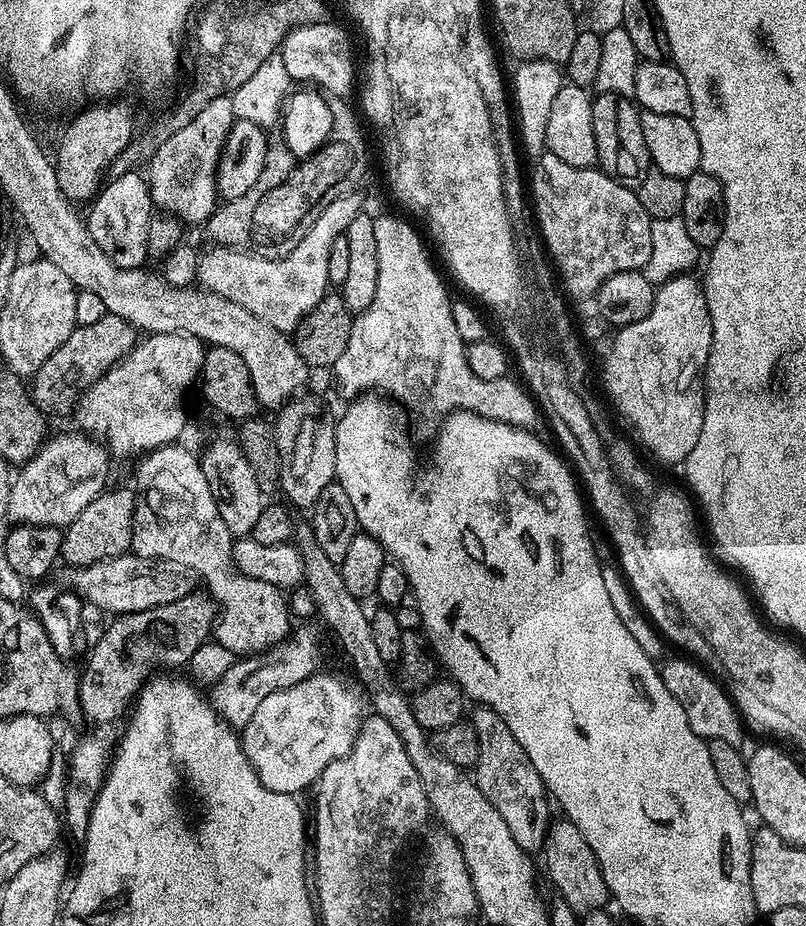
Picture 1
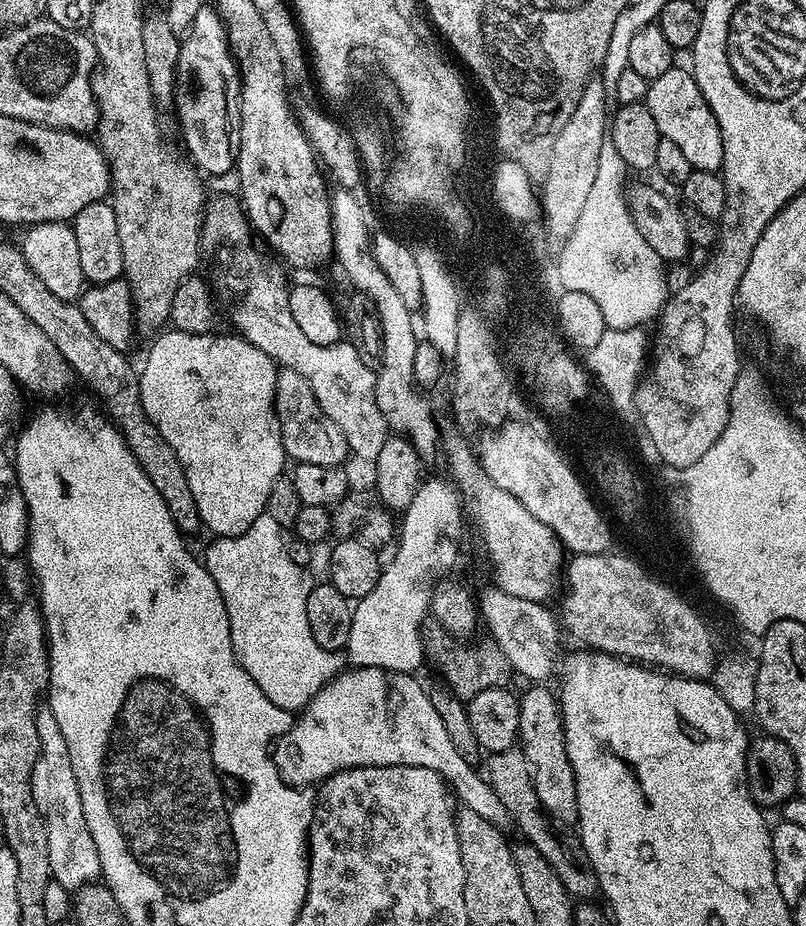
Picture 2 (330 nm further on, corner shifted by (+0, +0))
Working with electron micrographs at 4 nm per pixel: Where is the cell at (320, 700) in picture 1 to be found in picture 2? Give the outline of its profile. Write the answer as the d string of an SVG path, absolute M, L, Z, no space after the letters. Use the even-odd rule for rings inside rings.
M353 666L338 673L329 684L320 688L319 694L293 719L291 728L276 741L274 759L278 774L293 788L307 789L312 786L308 784L323 782L347 768L422 766L438 773L463 807L474 810L478 818L486 818L486 822L495 828L507 829L512 824L512 816L506 806L502 806L502 798L494 794L481 773L480 776L476 773L474 765L458 754L454 742L450 742L450 734L446 734L446 726L442 726L442 718L438 718L438 710L434 710L434 702L430 702L428 688L420 685L416 678L407 672Z

